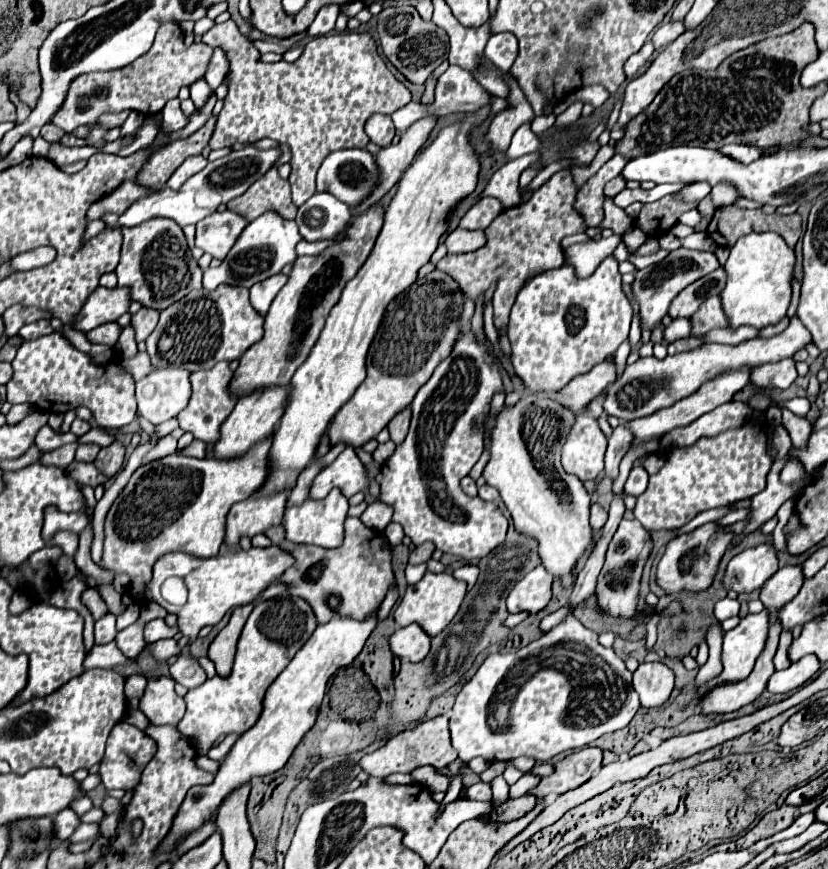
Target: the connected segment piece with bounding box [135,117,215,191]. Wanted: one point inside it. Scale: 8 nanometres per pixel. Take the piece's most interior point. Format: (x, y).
(162, 164)

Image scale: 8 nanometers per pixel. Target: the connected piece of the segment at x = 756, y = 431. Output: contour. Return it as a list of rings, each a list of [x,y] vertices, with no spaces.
[[[751,419],[739,429],[729,429],[715,437],[703,437],[691,447],[671,449],[665,465],[649,477],[645,493],[637,497],[633,511],[635,519],[647,531],[679,529],[701,511],[729,507],[761,493],[773,463],[767,453],[767,433],[767,421]]]

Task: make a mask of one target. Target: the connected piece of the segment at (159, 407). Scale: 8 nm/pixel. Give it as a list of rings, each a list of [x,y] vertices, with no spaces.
[[[153,369],[143,377],[137,387],[139,415],[143,415],[155,427],[167,419],[173,419],[191,395],[189,373],[183,369]]]

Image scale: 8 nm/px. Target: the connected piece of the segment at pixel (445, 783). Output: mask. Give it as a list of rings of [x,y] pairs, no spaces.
[[[417,767],[411,775],[431,792],[445,792],[449,786],[449,777],[435,773],[433,767]]]

